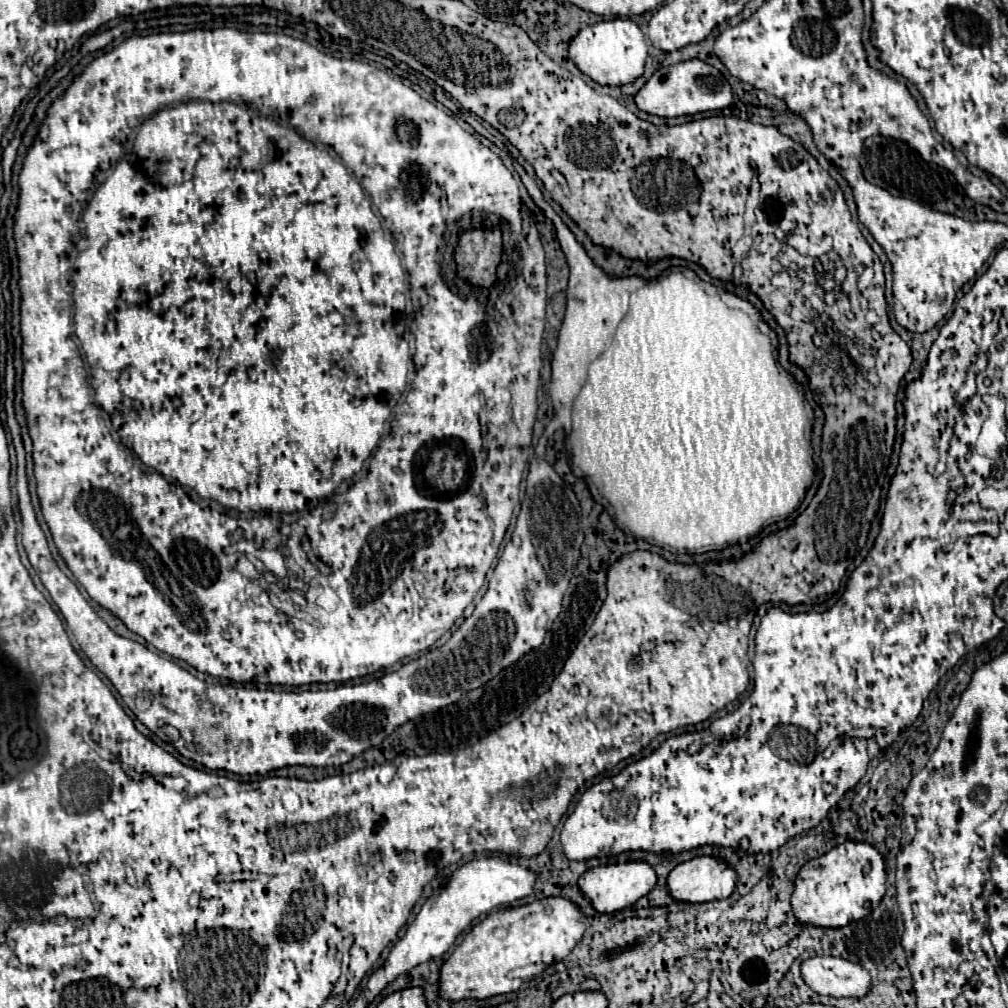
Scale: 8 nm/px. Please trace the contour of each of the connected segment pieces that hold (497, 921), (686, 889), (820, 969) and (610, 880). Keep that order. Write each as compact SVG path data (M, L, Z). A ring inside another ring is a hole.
M561 897L541 899L529 905L511 907L489 913L477 923L465 939L453 949L451 957L443 963L439 975L439 995L447 1001L461 999L487 999L505 995L519 989L519 979L509 979L509 971L529 965L553 965L565 959L585 929L585 917L579 909Z
M695 857L669 873L669 895L683 903L725 899L735 889L735 871L713 857Z
M811 957L801 963L803 981L819 995L863 997L871 987L869 973L839 957Z
M629 861L629 863L621 863L621 865L603 865L603 867L587 869L579 877L579 889L581 889L583 897L589 899L589 903L593 905L595 911L615 913L615 911L631 907L637 899L647 895L653 889L655 881L657 881L655 871L647 863Z

